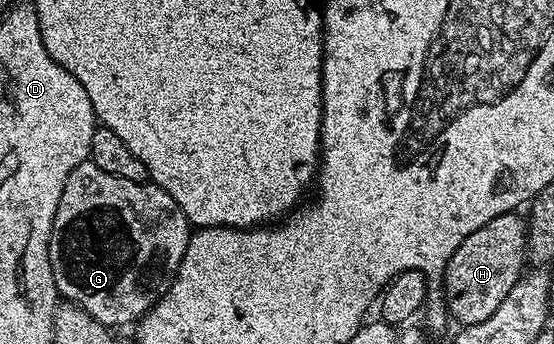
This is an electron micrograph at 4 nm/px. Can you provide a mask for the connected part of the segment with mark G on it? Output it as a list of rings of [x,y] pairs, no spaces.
[[[89,160],[82,162],[69,172],[53,220],[49,260],[55,287],[68,303],[82,306],[101,324],[118,328],[138,323],[171,286],[192,233],[193,227],[177,200],[154,182],[121,180],[121,176],[109,176]]]

